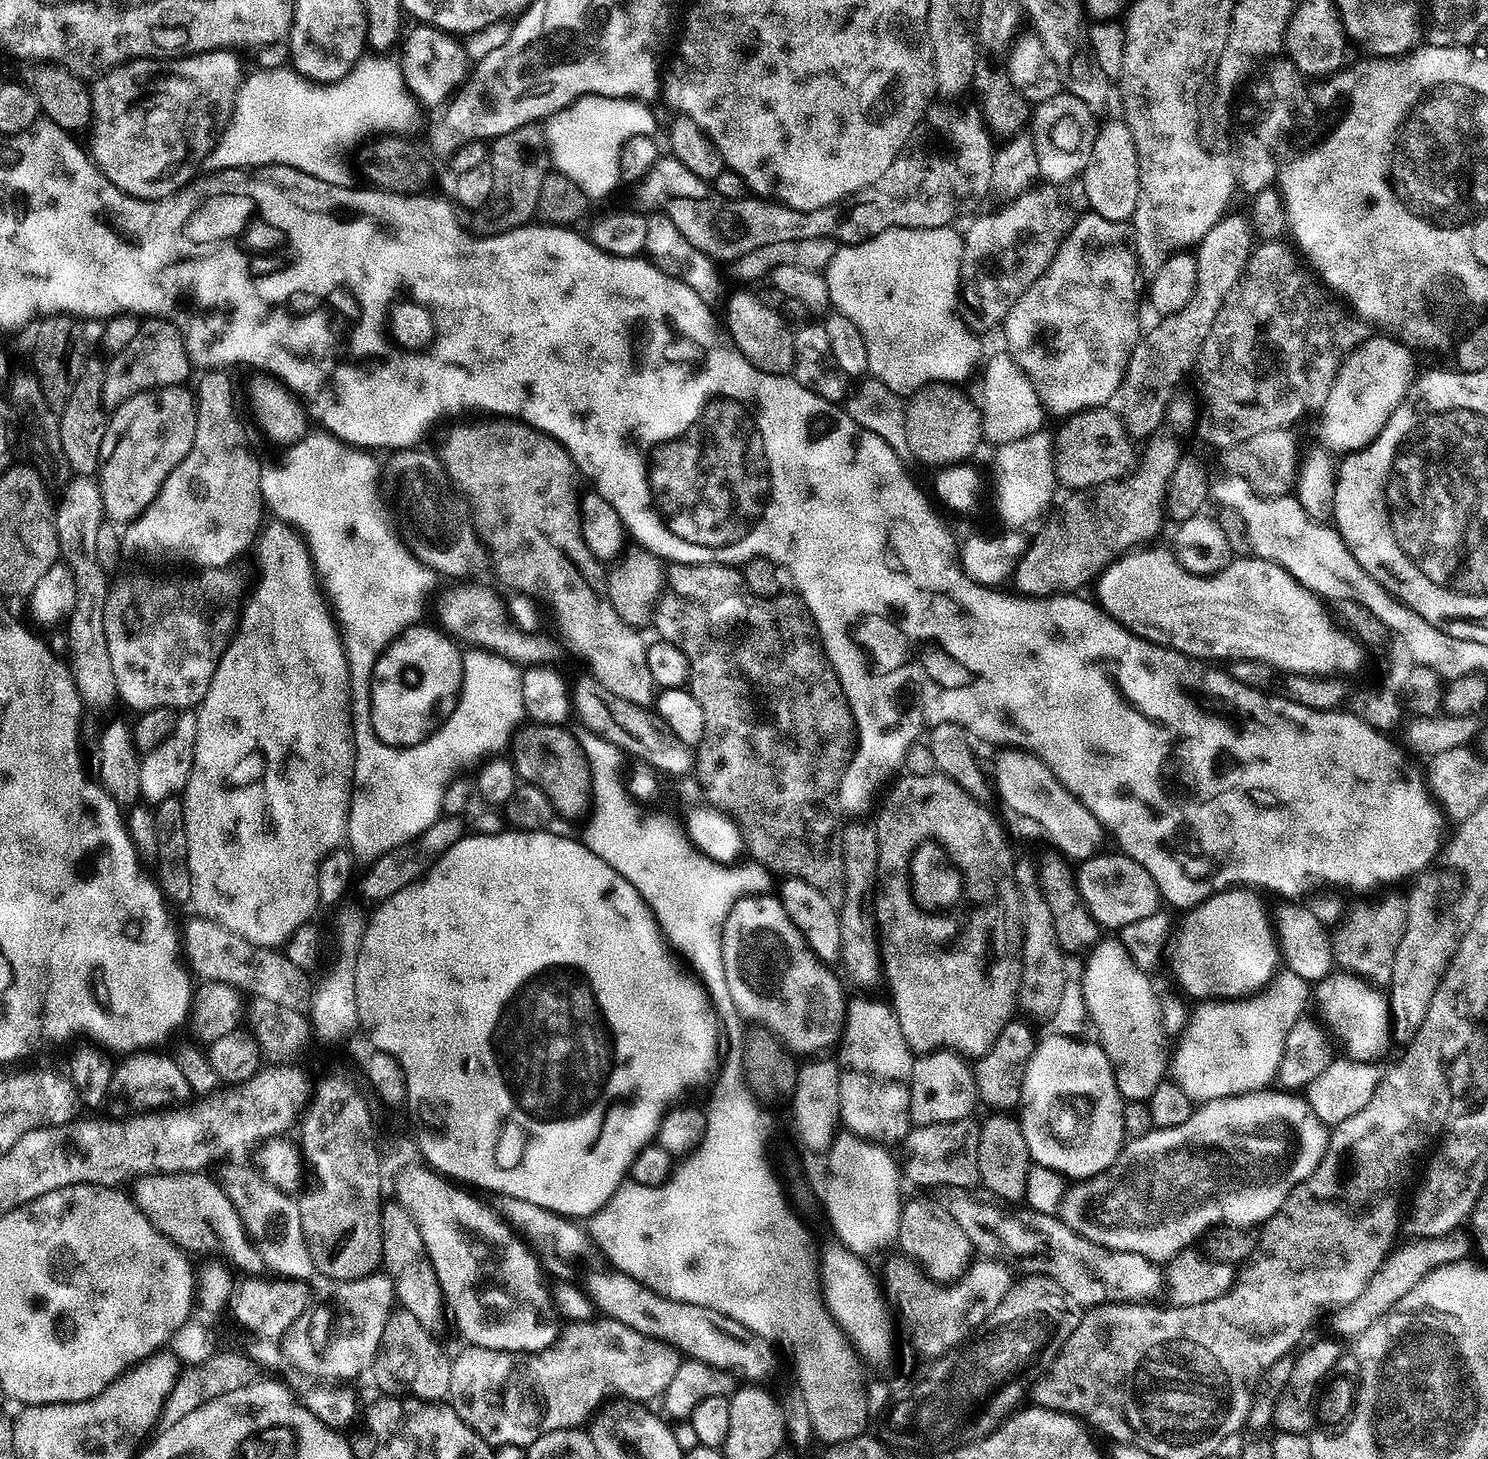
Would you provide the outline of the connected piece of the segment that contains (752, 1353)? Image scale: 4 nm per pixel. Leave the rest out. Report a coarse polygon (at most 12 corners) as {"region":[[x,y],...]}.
{"region":[[602,1276],[605,1317],[744,1382],[776,1372],[777,1349],[742,1322]]}

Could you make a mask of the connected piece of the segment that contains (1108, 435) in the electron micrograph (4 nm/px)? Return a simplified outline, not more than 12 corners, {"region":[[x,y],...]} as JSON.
{"region":[[1111,407],[1054,432],[1056,478],[1091,490],[1137,467],[1138,444]]}

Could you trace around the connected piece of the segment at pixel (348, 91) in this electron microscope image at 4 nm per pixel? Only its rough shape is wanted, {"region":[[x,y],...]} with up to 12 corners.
{"region":[[395,59],[333,84],[289,67],[240,81],[205,158],[340,184],[340,151],[404,134],[418,106]]}

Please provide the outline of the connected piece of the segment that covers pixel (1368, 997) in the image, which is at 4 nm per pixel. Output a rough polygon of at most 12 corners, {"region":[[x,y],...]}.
{"region":[[1334,972],[1315,987],[1327,1031],[1354,1061],[1390,1045],[1387,999]]}

